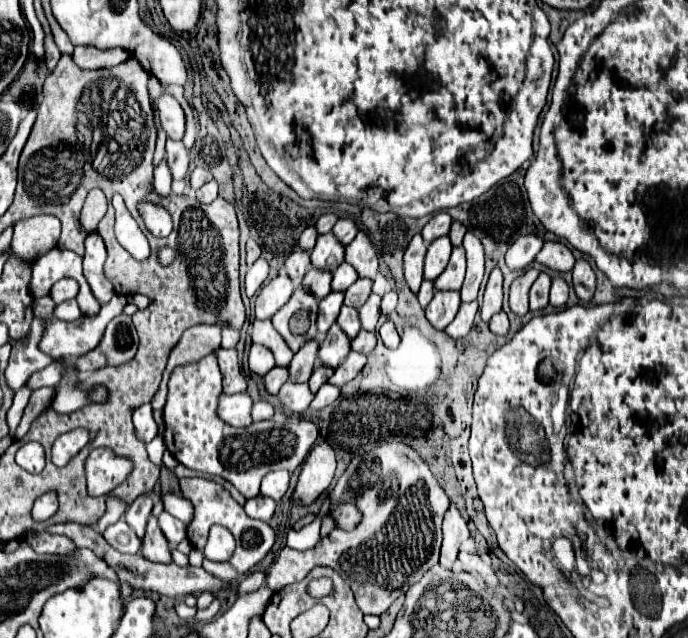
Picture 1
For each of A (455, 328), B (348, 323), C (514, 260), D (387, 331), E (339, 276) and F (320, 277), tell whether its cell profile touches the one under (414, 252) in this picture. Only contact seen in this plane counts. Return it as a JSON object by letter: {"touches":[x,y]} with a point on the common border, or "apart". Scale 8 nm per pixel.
{"A":"apart","B":"apart","C":"apart","D":"apart","E":"apart","F":"apart"}

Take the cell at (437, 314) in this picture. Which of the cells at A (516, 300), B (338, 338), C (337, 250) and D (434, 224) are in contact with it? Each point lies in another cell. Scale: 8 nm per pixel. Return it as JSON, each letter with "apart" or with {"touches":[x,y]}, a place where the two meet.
{"A":"apart","B":"apart","C":"apart","D":"apart"}

